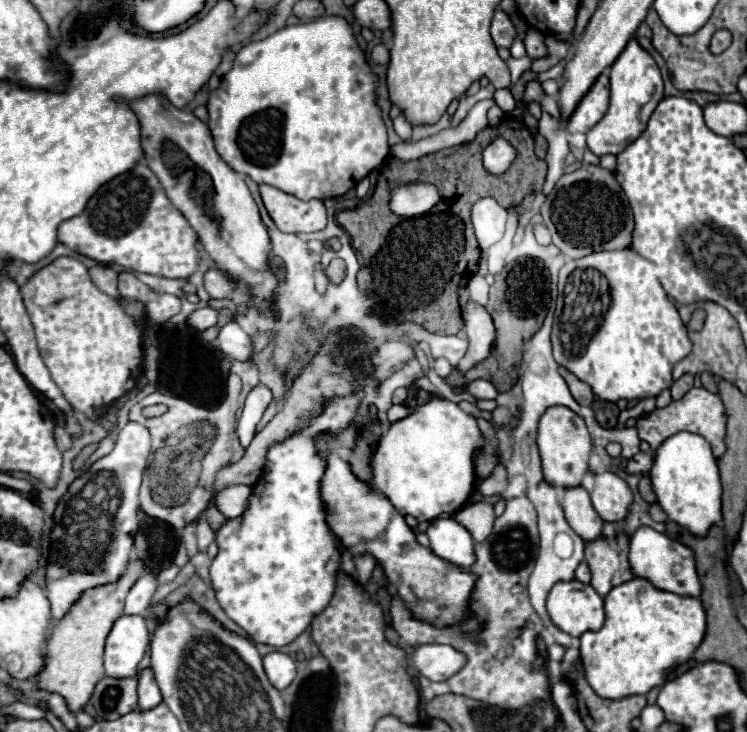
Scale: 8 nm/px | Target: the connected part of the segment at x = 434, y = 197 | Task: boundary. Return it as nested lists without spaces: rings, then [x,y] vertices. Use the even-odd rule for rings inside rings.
[[[427,182],[401,184],[391,190],[389,210],[395,216],[411,218],[411,216],[421,216],[421,214],[429,212],[439,200],[441,200],[441,196],[439,196],[439,188],[435,184],[427,184]]]

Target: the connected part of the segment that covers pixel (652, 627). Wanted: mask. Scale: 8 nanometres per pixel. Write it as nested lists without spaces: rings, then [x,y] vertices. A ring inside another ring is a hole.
[[[633,578],[621,586],[615,586],[605,596],[605,624],[597,632],[585,632],[581,636],[581,660],[583,674],[591,684],[593,692],[603,698],[621,700],[633,694],[647,694],[655,686],[663,686],[669,668],[687,662],[695,648],[701,644],[705,634],[705,610],[699,598],[679,596],[657,590],[643,578]]]

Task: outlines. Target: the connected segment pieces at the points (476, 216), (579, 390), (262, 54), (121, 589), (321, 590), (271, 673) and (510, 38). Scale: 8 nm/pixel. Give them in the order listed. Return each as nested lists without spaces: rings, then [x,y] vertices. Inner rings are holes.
[[[481,198],[473,206],[473,226],[479,244],[495,244],[501,240],[505,232],[505,222],[507,222],[507,210],[497,204],[493,198]]]
[[[559,368],[559,374],[561,374],[563,380],[567,382],[567,386],[569,386],[573,398],[575,398],[581,406],[591,406],[591,402],[593,402],[593,392],[591,392],[591,388],[589,388],[587,384],[583,384],[577,376],[573,376],[571,372],[567,372],[565,368]]]
[[[341,16],[285,26],[263,40],[245,44],[221,86],[211,92],[207,108],[217,152],[233,170],[301,200],[343,196],[389,154],[387,128],[377,104],[377,76],[367,64],[351,24]]]
[[[135,558],[129,562],[125,574],[119,578],[115,584],[103,584],[99,588],[89,588],[79,596],[79,600],[69,608],[67,616],[63,616],[51,632],[51,638],[47,640],[45,646],[45,666],[41,670],[39,678],[39,688],[47,692],[57,692],[61,694],[71,712],[79,712],[91,698],[95,684],[105,676],[103,670],[103,648],[105,648],[105,638],[111,632],[113,622],[123,614],[123,604],[125,596],[135,584],[139,576],[143,576],[147,570],[147,564],[143,560]]]
[[[357,386],[351,390],[351,394],[329,398],[319,416],[307,420],[301,430],[295,430],[285,440],[271,444],[267,448],[263,474],[251,486],[247,510],[243,516],[227,520],[217,530],[215,542],[219,546],[219,554],[211,564],[211,582],[225,614],[243,630],[247,630],[253,642],[269,644],[275,648],[293,642],[299,634],[305,632],[311,620],[329,604],[333,596],[337,572],[341,566],[341,550],[337,546],[337,536],[327,524],[327,510],[321,498],[321,478],[327,468],[327,458],[319,454],[315,438],[319,434],[329,434],[333,438],[339,436],[355,420],[365,394],[365,388]]]
[[[271,652],[263,658],[263,668],[265,668],[265,674],[269,678],[269,682],[277,688],[277,690],[285,690],[295,674],[297,674],[297,668],[295,668],[295,660],[289,658],[287,654],[281,654],[281,652]]]
[[[499,8],[495,10],[495,16],[493,16],[491,36],[493,36],[495,46],[503,46],[503,48],[511,48],[511,44],[513,44],[515,38],[517,38],[515,26],[511,24],[509,16],[507,16],[503,10],[499,10]]]

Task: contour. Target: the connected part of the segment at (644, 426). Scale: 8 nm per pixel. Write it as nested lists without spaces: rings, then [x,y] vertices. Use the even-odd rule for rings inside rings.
[[[691,388],[681,400],[673,400],[667,408],[653,410],[647,418],[639,418],[637,430],[639,430],[639,438],[649,442],[651,450],[657,450],[665,438],[681,430],[693,432],[693,434],[703,436],[711,444],[715,458],[721,458],[725,452],[725,422],[727,418],[725,418],[725,408],[723,408],[721,398],[717,394],[711,394],[705,388]]]

